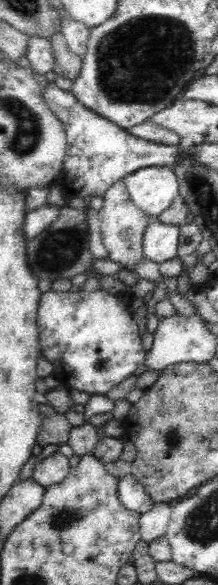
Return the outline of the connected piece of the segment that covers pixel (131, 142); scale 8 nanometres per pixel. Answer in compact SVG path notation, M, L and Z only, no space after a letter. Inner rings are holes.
M50 84L42 92L46 104L59 118L65 129L68 146L63 160L64 177L60 184L65 190L66 200L83 198L86 201L94 196L102 197L117 180L136 172L139 168L149 166L167 166L175 163L179 150L175 147L154 144L146 140L138 140L117 126L98 116L95 112L84 108L70 92L62 91L56 84Z

